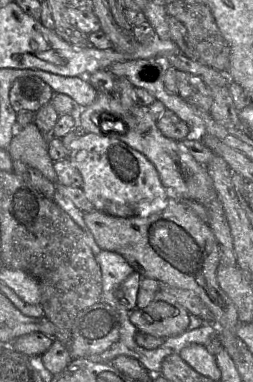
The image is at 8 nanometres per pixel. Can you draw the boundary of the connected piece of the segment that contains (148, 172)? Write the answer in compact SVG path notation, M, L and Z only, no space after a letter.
M85 133L68 146L67 159L81 174L81 189L94 209L111 216L147 216L163 209L172 196L162 185L154 165L119 139Z

